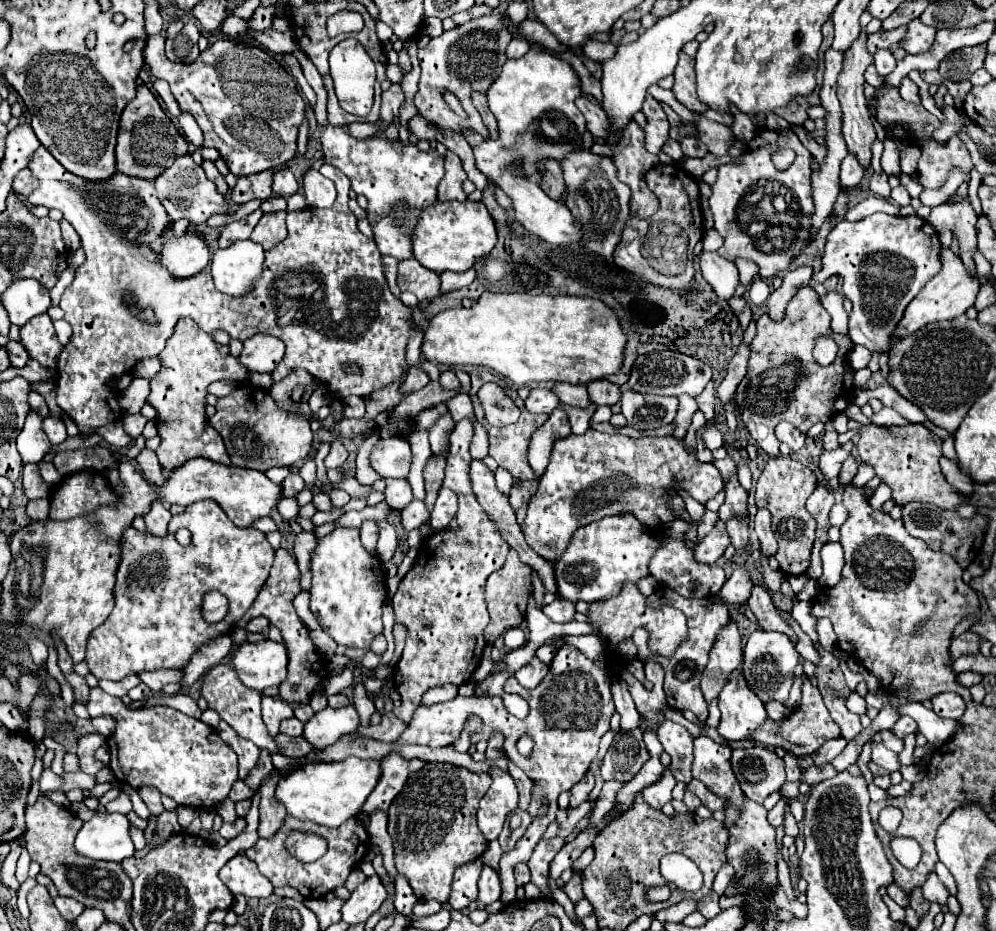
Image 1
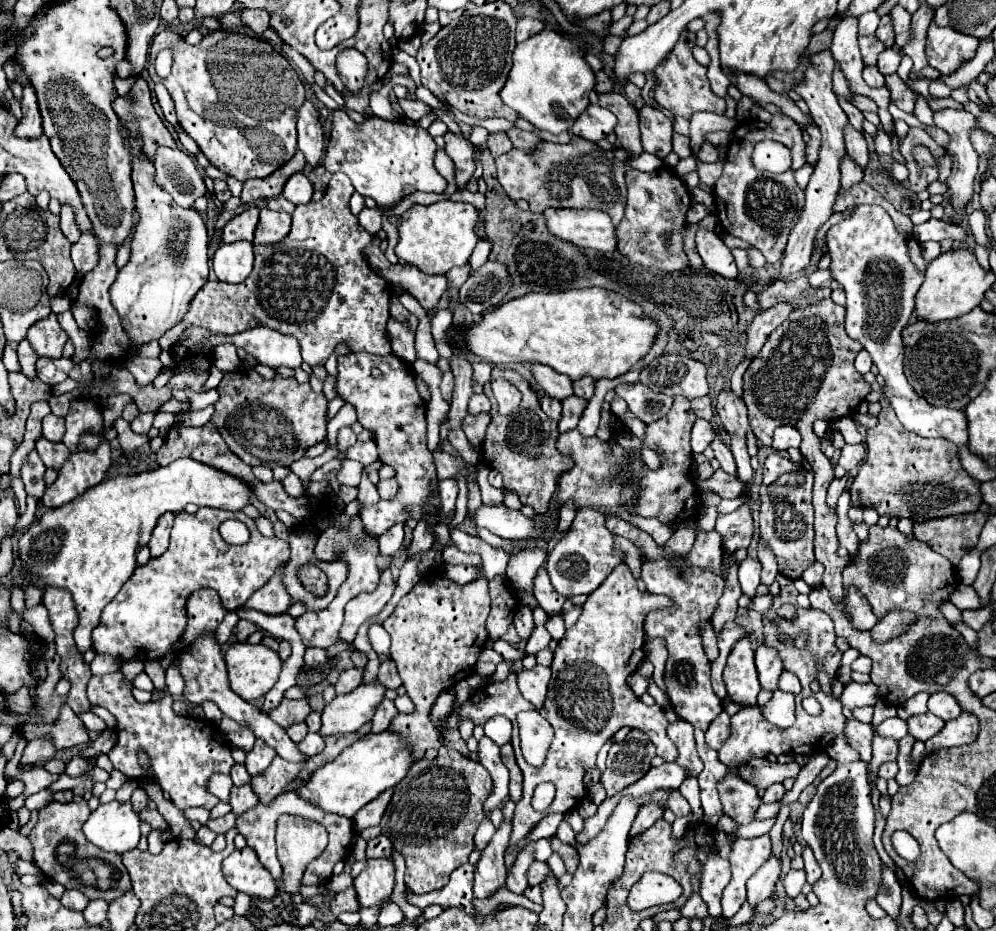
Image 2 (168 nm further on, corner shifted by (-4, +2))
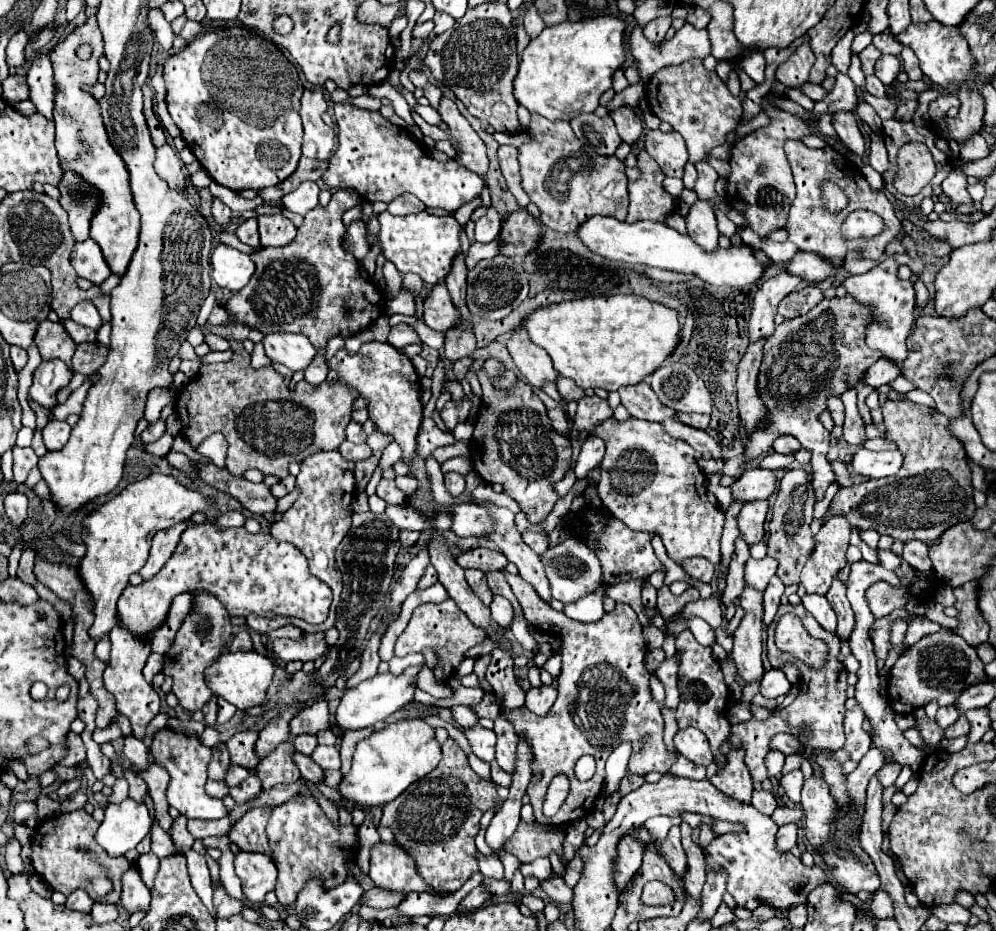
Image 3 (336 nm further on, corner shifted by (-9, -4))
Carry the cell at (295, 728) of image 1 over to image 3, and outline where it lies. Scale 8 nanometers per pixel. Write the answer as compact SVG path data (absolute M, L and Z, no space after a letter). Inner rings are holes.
M302 734L302 736L296 736L294 738L294 748L306 756L310 756L316 748L316 736L310 736L310 734Z

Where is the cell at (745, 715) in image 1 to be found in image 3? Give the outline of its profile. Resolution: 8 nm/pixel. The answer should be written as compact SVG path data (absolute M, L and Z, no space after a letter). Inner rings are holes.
M744 588L740 606L746 610L740 626L734 632L734 662L738 676L746 682L758 682L764 674L762 668L762 592Z

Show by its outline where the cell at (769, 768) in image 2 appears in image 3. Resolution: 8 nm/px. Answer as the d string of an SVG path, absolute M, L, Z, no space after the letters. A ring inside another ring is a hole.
M794 770L790 774L784 774L780 778L780 786L784 788L786 796L792 800L792 802L800 802L800 792L802 792L802 782L804 782L804 776L800 770Z

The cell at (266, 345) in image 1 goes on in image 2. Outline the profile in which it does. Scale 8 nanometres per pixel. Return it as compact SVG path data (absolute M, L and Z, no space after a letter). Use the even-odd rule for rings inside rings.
M255 326L231 336L225 336L225 334L221 336L213 332L209 336L211 336L209 338L211 348L229 342L229 344L235 344L237 348L243 348L251 356L255 356L259 364L265 364L271 368L279 368L279 366L299 368L303 362L301 348L295 336L287 336L265 326Z

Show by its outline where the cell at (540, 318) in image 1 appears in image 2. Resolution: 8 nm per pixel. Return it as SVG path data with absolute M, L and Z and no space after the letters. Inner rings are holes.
M583 288L583 290L565 290L565 292L537 292L523 298L509 300L487 312L481 322L473 324L465 330L467 350L481 356L493 364L511 364L511 362L539 362L547 364L553 370L569 376L571 380L579 380L583 376L599 378L617 378L629 372L653 346L659 332L659 324L643 314L641 306L625 296L605 290L605 288Z

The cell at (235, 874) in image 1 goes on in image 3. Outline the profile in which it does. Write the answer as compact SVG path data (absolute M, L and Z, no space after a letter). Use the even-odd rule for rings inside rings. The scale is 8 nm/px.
M238 852L234 858L236 876L242 880L242 892L252 904L262 904L264 896L274 890L276 866L258 852Z

